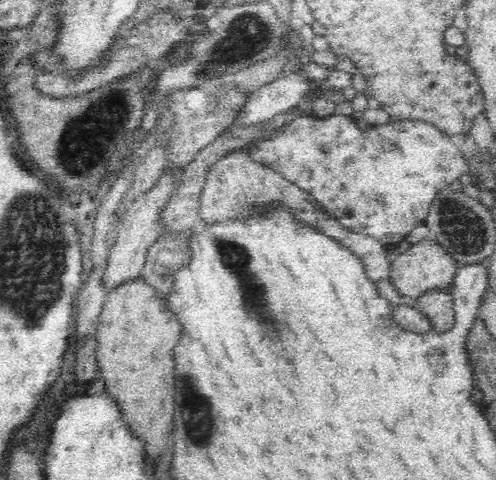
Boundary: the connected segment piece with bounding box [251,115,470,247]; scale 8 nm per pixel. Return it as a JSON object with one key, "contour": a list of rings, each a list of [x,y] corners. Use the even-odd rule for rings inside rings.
{"contour":[[[303,115],[279,129],[268,140],[255,142],[251,157],[277,169],[290,183],[312,194],[344,228],[372,236],[390,247],[405,240],[408,233],[426,222],[438,193],[465,174],[470,175],[470,165],[464,159],[461,148],[452,144],[448,135],[425,121],[396,119],[360,130],[355,117],[332,115],[315,118]]]}

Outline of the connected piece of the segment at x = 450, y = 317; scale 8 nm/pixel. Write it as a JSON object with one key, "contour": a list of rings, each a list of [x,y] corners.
{"contour":[[[430,288],[424,294],[420,294],[416,300],[416,308],[426,313],[434,331],[444,332],[452,326],[454,322],[453,298],[448,288]]]}

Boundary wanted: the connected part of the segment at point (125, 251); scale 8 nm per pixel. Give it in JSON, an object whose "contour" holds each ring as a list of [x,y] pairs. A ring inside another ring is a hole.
{"contour":[[[163,173],[152,190],[136,198],[134,204],[132,204],[121,220],[119,229],[117,230],[116,246],[112,248],[111,253],[107,257],[107,264],[104,266],[102,276],[100,276],[102,287],[104,287],[106,294],[116,290],[116,288],[122,286],[124,283],[129,283],[140,278],[147,250],[151,247],[150,244],[156,240],[156,236],[162,232],[160,223],[156,220],[158,220],[160,206],[168,200],[170,192],[174,190],[176,182],[172,180],[173,176],[171,174]]]}

